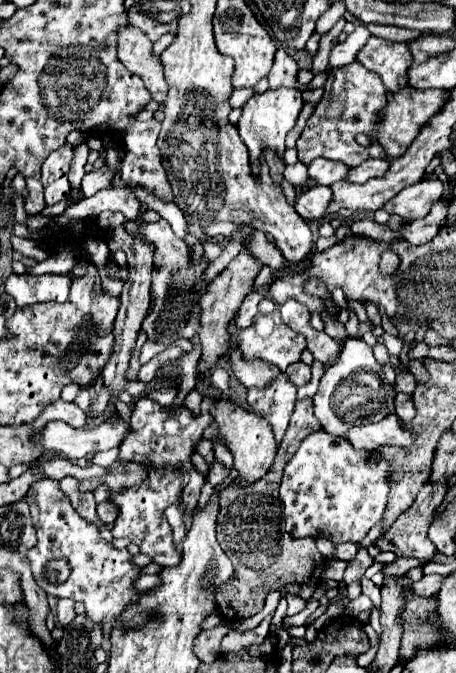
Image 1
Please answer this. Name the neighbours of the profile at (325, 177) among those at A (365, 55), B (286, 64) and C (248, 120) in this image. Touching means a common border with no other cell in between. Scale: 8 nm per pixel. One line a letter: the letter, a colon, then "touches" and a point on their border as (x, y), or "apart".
A: apart
B: apart
C: apart

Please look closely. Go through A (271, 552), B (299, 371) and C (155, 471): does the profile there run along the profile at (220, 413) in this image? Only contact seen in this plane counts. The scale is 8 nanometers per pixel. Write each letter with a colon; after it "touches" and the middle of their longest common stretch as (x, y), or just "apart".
A: touches (263, 475)
B: apart
C: touches (211, 407)

